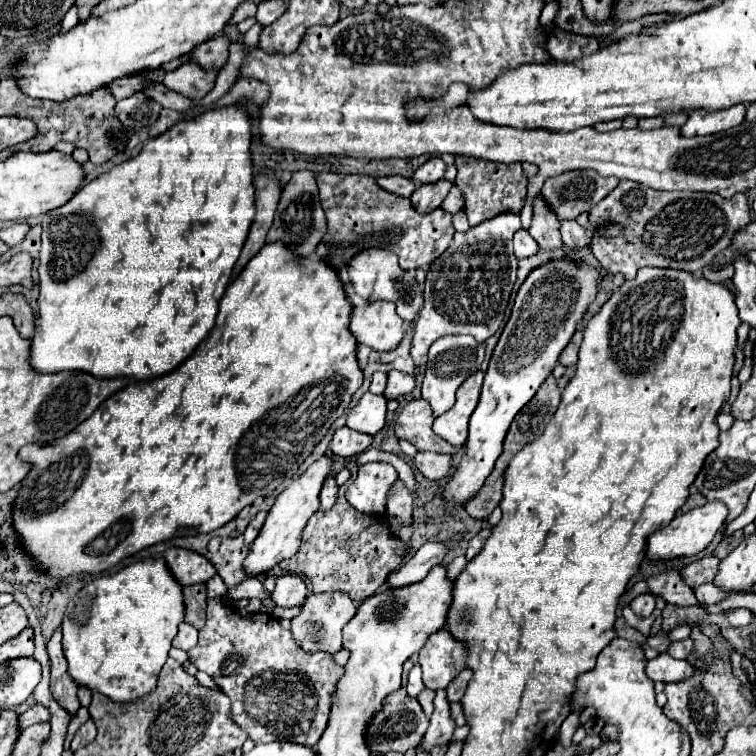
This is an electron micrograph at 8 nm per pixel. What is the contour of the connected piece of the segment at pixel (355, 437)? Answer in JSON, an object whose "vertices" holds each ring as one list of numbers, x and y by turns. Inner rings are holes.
{"vertices":[[342,426,336,430,328,452,336,454,336,456,344,456,344,458,352,458,358,456,360,452,364,452,368,446,372,444,372,436,364,434,364,432,354,432,348,426]]}

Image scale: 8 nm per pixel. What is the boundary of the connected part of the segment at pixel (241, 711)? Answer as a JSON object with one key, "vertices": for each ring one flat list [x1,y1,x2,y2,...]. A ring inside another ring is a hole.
{"vertices":[[220,598,208,600,206,610,206,626,200,630,198,644,188,650,188,660,206,674,216,680,216,686,230,696,232,700,232,718,240,728,248,732,254,742,274,742,288,740,304,746,314,746,330,716,332,696,336,692,336,680,344,674,344,666,340,666,332,654,316,652,316,658,302,652,302,648,294,642,290,630,280,628,278,620,270,614,240,614,236,608,224,604]]}

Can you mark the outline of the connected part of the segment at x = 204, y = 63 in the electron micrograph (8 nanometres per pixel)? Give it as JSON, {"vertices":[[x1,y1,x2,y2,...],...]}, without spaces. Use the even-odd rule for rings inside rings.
{"vertices":[[214,36,206,42,202,42,200,46,196,46,190,54,182,56,188,58,196,64,200,64,204,70,216,70,222,68,228,60,228,48,230,48,230,38,228,36]]}

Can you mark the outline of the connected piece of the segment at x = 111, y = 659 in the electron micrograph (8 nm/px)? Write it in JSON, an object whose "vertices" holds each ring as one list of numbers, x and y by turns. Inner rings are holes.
{"vertices":[[148,558,148,560,142,560,142,562,136,562,136,564,130,564,126,568,122,568,118,574,112,574,112,576,100,576,92,582,88,582,68,604,66,608,66,614,64,614,64,620,62,620,62,632,64,632,64,638,62,638,62,644,64,644,64,654,66,654,66,660,68,660,68,672,70,676,80,684,80,686,88,686,90,690,96,690,104,696,108,696,110,700,114,702,134,702,138,700,140,696,152,692,152,688,156,686,156,678,158,678,158,672,160,668,164,666,166,658,168,658,168,650,172,646,172,640,178,632,178,626,184,622,184,594,182,594,182,588,176,584,176,580,172,580,172,576,168,576,168,568,164,568,164,560,162,558]]}

